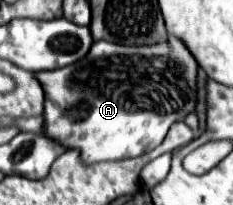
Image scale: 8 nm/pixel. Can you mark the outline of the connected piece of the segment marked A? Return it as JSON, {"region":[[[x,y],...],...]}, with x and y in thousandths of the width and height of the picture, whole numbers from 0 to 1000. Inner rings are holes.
{"region":[[[760,180],[648,229],[545,229],[468,200],[416,200],[330,307],[150,356],[150,385],[176,405],[193,454],[185,659],[262,698],[279,727],[330,727],[365,805],[597,766],[691,707],[751,590],[794,580],[837,541],[845,327],[845,298]]]}

